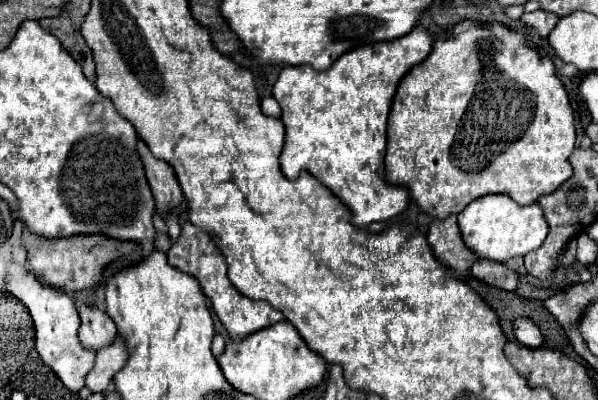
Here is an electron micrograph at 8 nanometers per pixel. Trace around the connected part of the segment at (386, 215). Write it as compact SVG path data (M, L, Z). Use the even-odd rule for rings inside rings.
M418 25L396 41L356 47L326 71L284 67L272 89L286 125L286 139L280 153L284 177L294 181L300 171L314 175L352 211L352 223L358 227L388 221L402 213L408 207L410 193L406 187L400 185L396 189L386 181L386 123L398 81L410 67L422 63L430 51L432 39Z

